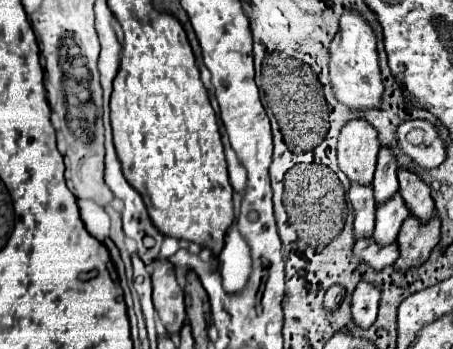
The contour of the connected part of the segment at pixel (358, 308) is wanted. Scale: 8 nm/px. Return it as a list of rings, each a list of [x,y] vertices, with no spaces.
[[[359,281],[357,289],[353,291],[353,319],[359,327],[367,329],[373,325],[375,317],[377,317],[377,307],[379,307],[379,297],[381,291],[377,285],[369,283],[369,281]]]

